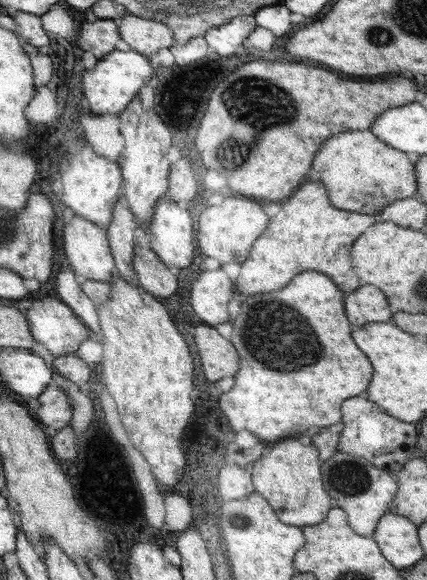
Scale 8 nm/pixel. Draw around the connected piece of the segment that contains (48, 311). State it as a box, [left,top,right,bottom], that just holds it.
[26,297,88,357]

